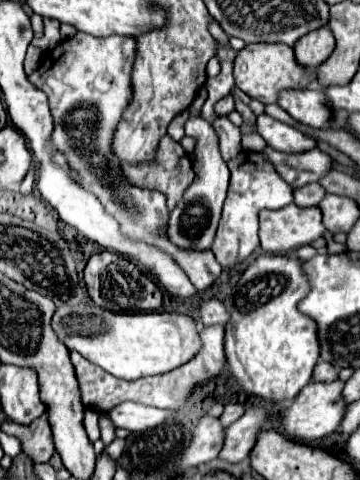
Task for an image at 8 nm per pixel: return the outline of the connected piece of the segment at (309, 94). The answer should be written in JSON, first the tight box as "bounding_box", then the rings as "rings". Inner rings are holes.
{"bounding_box":[277,89,331,129],"rings":[[[287,89],[279,91],[277,103],[299,123],[315,129],[327,129],[331,123],[331,109],[325,103],[321,89]]]}

